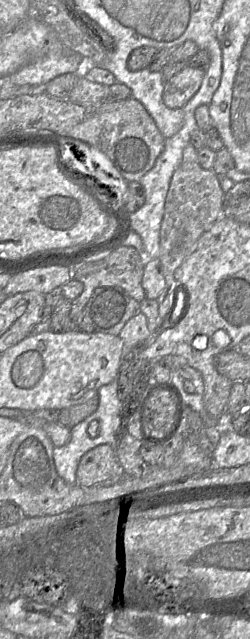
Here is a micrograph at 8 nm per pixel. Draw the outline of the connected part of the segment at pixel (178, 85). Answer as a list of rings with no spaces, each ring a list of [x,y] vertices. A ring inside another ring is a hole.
[[[186,67],[164,83],[163,101],[172,109],[183,108],[200,88],[205,72]]]

